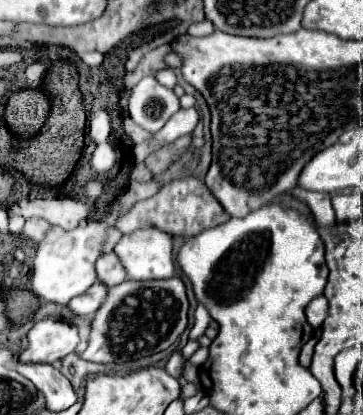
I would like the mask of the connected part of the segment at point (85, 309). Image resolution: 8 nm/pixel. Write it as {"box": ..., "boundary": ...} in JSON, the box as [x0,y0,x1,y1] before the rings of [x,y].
{"box":[68,282,108,316],"boundary":[[[96,282],[86,294],[82,296],[76,296],[68,302],[68,308],[74,312],[74,314],[80,314],[80,316],[95,315],[96,310],[104,304],[104,294],[108,292],[108,286],[104,286],[102,282]]]}

